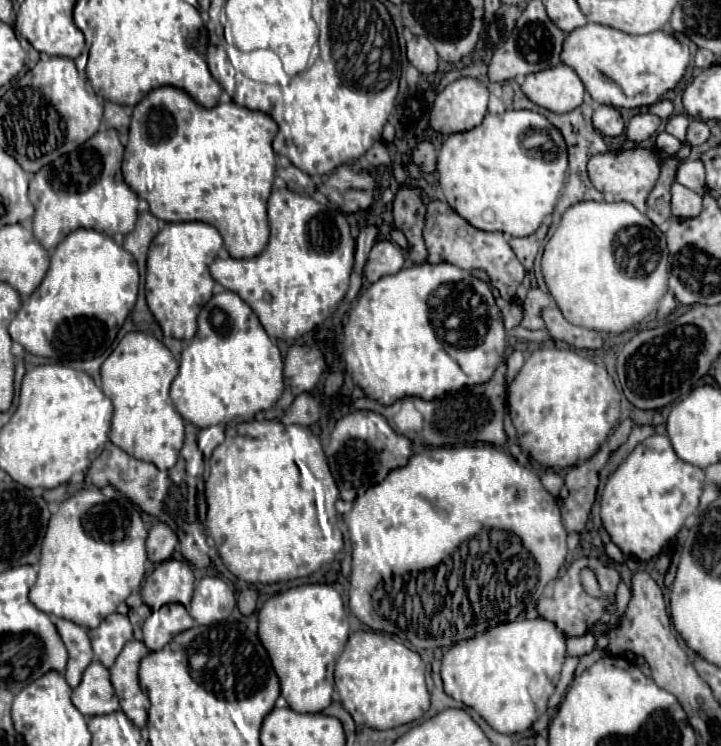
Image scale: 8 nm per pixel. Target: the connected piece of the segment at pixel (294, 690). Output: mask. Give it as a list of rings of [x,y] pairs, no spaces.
[[[308,584],[290,588],[264,602],[258,612],[260,642],[268,650],[270,662],[280,678],[282,696],[296,712],[322,712],[332,702],[334,664],[348,640],[340,594],[328,584]]]

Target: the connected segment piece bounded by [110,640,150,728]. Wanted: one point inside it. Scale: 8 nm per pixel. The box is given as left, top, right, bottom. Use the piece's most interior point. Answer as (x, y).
(134, 702)

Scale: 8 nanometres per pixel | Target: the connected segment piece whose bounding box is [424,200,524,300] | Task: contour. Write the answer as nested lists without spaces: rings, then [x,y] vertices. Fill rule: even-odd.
[[[432,200],[428,204],[428,214],[426,214],[424,242],[426,242],[430,264],[452,262],[454,266],[460,266],[462,270],[474,270],[474,268],[484,270],[490,276],[492,286],[496,286],[500,290],[500,296],[504,300],[514,300],[516,288],[524,278],[524,266],[512,252],[512,248],[502,232],[482,232],[482,230],[470,226],[464,218],[460,218],[446,202]]]

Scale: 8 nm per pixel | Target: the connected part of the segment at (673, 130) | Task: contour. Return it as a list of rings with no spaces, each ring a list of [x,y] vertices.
[[[670,116],[668,124],[666,124],[666,132],[676,136],[684,145],[686,145],[686,128],[688,128],[686,116]]]

